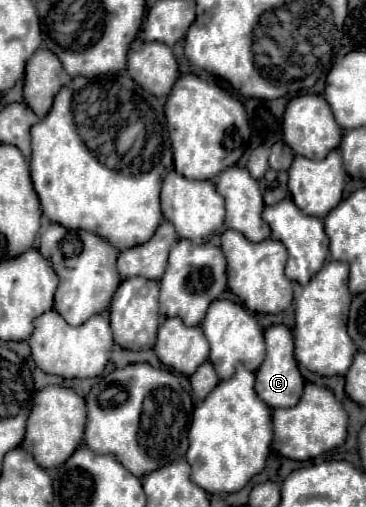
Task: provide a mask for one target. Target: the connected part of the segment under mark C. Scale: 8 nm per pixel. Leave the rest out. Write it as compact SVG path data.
M271 325L265 331L265 345L267 345L267 355L263 365L257 369L257 383L255 391L257 395L273 409L277 407L291 407L299 403L299 397L303 393L305 379L299 373L297 361L293 357L293 333L285 325Z

